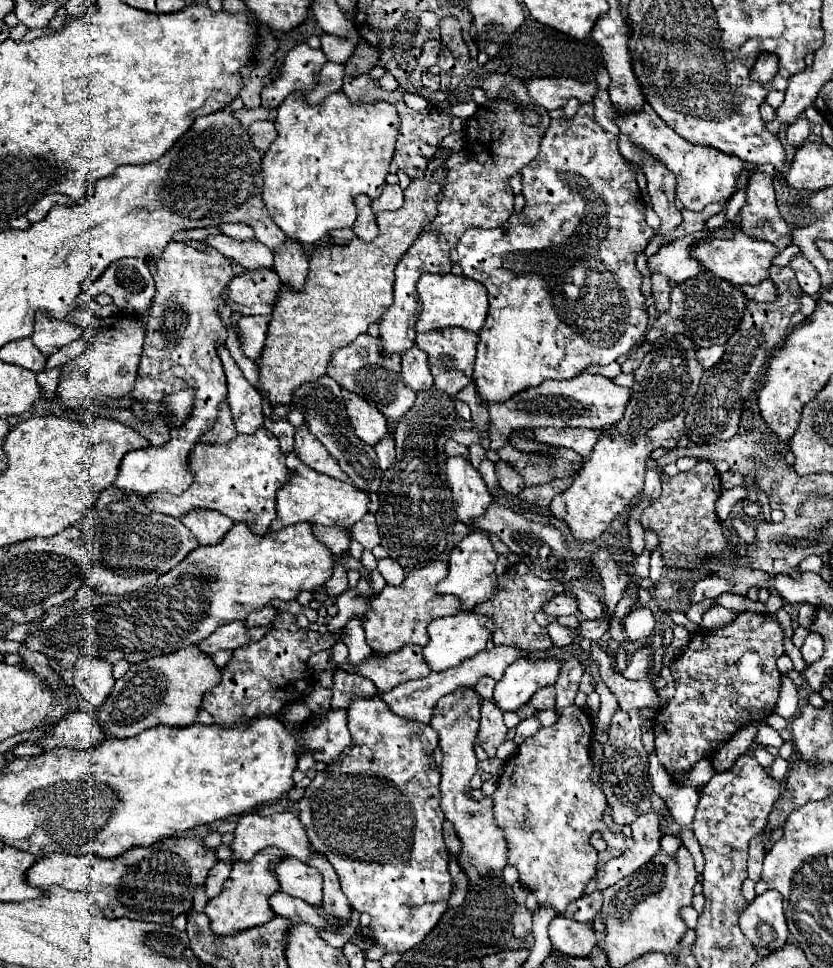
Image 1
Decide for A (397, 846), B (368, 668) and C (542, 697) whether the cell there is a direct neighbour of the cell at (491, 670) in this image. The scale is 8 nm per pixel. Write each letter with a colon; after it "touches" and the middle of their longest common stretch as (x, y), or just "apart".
A: touches (398, 714)
B: touches (404, 682)
C: apart

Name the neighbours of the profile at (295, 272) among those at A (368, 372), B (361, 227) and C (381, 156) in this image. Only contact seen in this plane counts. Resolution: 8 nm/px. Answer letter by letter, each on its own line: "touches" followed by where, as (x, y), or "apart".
A: apart
B: apart
C: touches (296, 241)

